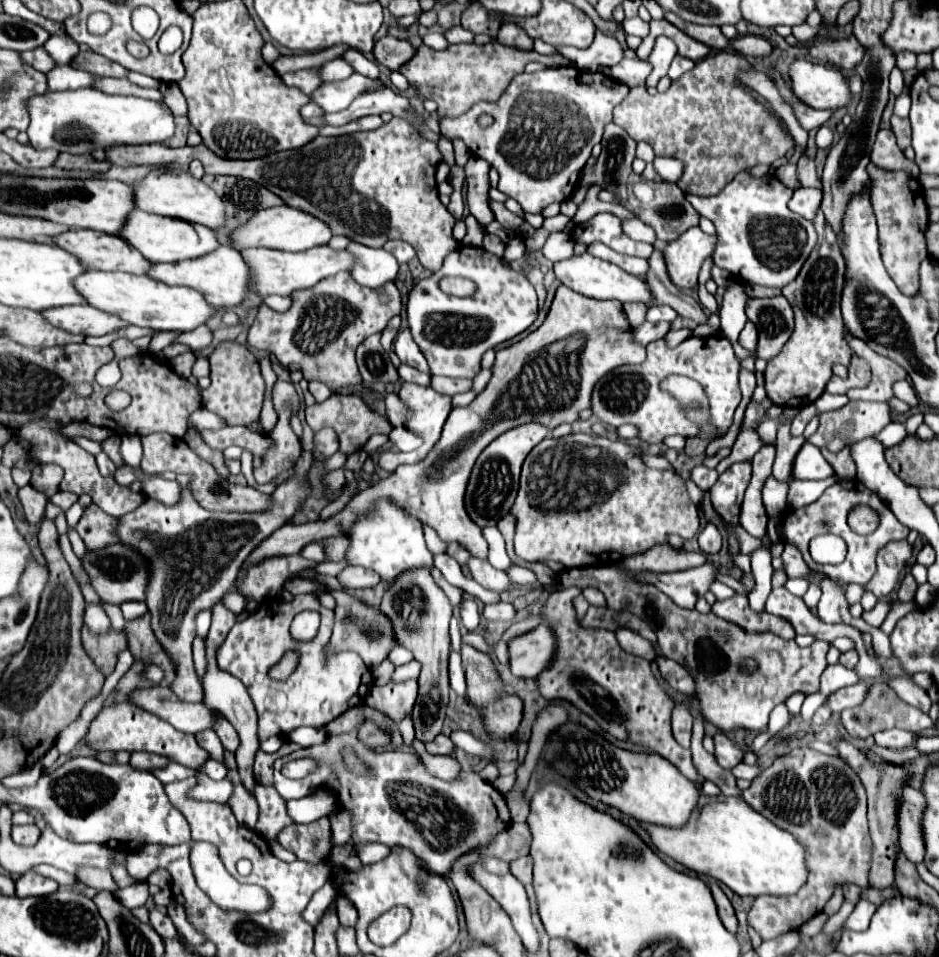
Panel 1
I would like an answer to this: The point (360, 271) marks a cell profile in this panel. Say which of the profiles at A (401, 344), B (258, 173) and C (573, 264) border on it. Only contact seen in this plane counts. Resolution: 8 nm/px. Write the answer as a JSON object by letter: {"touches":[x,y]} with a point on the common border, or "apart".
{"A":"apart","B":{"touches":[366,245]},"C":"apart"}

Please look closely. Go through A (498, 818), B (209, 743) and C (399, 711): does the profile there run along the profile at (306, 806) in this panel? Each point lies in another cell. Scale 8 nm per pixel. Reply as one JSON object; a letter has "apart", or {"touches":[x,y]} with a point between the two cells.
{"A":{"touches":[308,794]},"B":"apart","C":"apart"}

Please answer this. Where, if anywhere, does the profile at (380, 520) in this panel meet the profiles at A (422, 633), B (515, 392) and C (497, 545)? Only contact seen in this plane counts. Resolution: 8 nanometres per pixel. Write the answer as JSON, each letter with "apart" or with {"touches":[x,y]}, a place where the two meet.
{"A":{"touches":[420,566]},"B":{"touches":[390,501]},"C":"apart"}

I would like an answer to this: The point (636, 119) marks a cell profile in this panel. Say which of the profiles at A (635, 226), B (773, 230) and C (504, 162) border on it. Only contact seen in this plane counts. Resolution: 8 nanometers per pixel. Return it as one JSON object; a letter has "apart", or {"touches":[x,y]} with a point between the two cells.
{"A":"apart","B":{"touches":[719,191]},"C":{"touches":[618,104]}}

